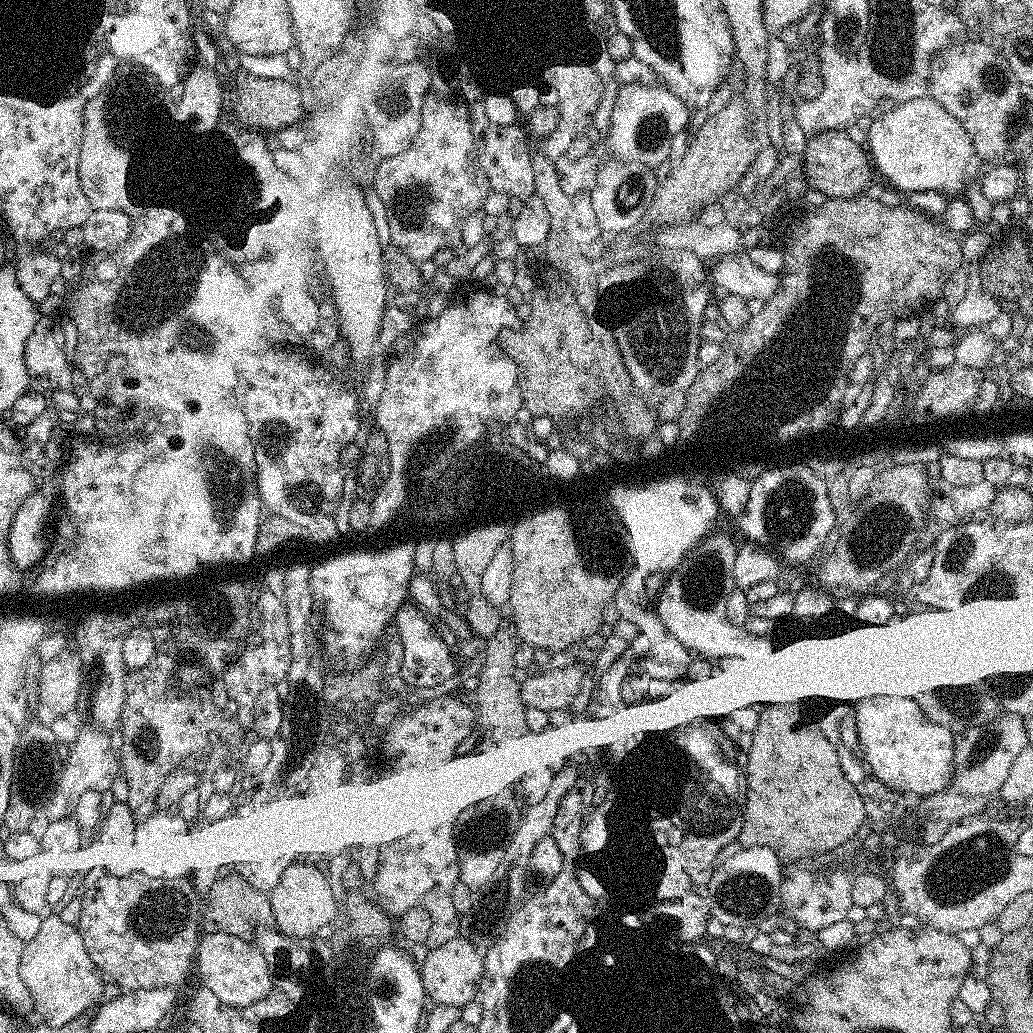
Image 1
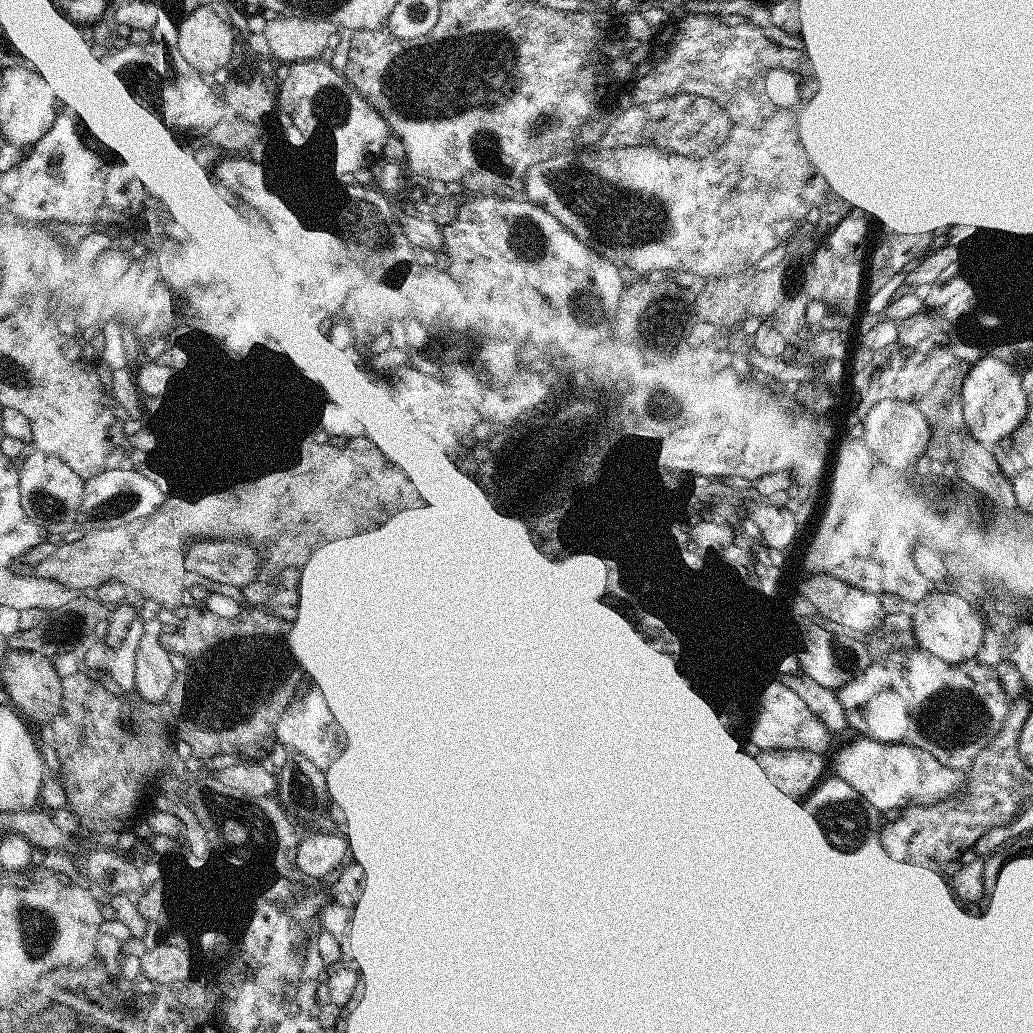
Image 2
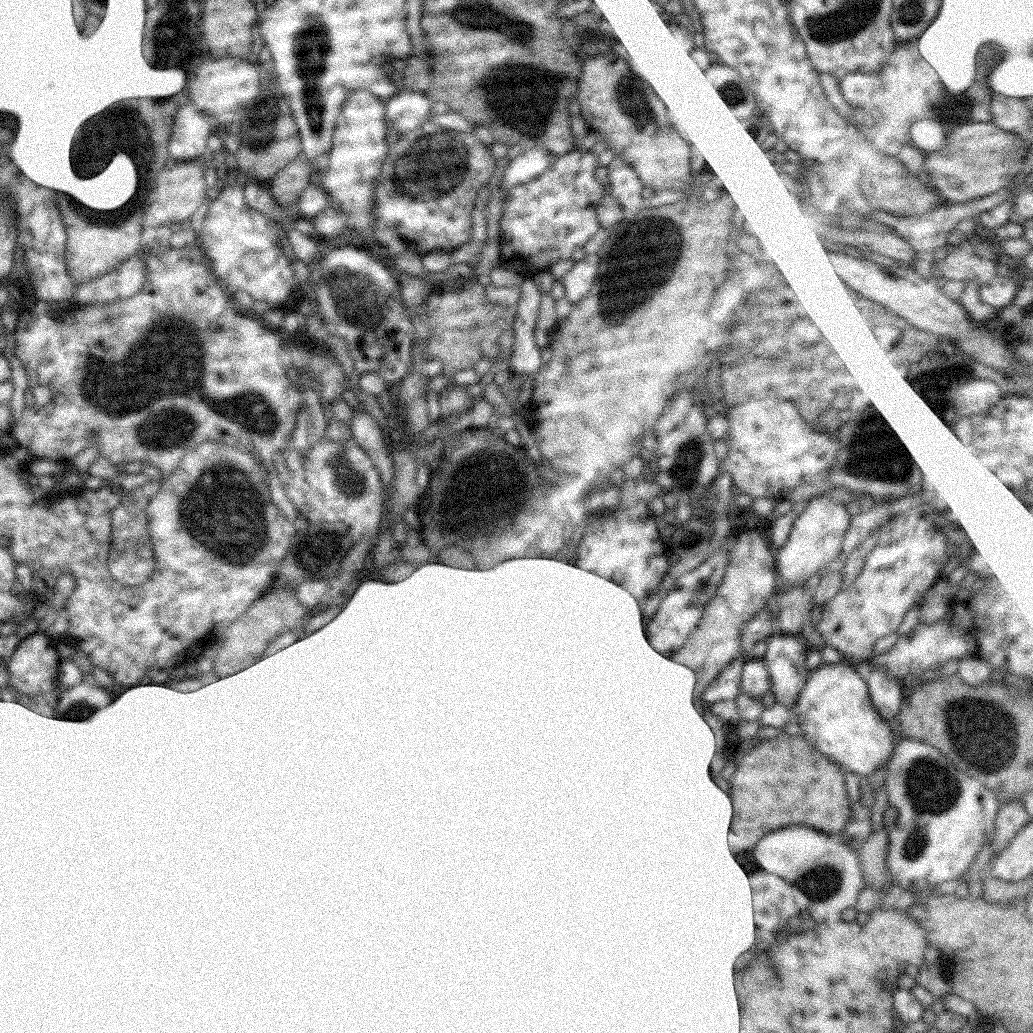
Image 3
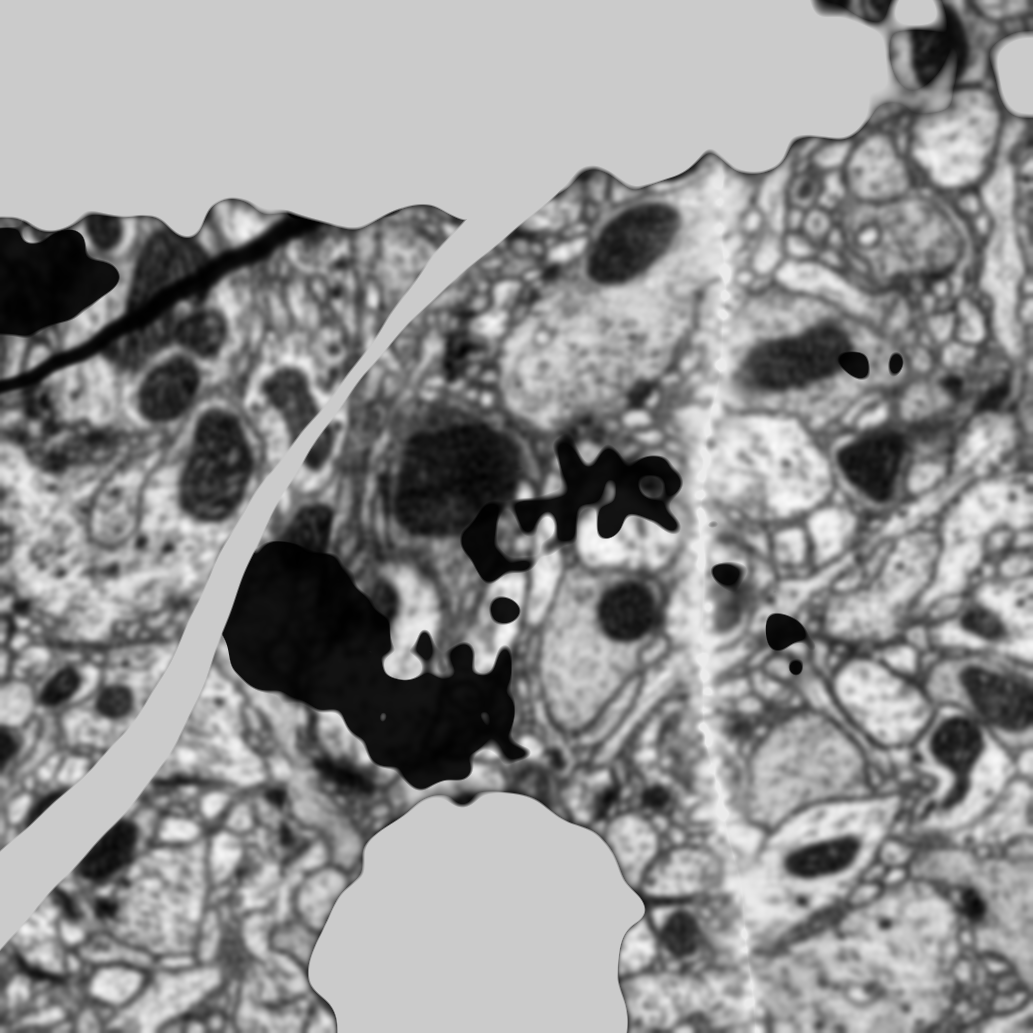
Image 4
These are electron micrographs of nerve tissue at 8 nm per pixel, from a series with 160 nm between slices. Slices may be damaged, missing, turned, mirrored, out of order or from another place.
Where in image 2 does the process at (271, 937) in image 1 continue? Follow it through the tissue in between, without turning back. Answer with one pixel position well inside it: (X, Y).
(974, 460)

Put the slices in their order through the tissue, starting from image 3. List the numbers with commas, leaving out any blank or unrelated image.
3, 4, 2, 1

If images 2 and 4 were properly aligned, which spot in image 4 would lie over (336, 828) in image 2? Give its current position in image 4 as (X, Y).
(877, 500)

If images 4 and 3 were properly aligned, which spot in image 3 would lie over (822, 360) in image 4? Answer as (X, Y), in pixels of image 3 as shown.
(821, 346)

